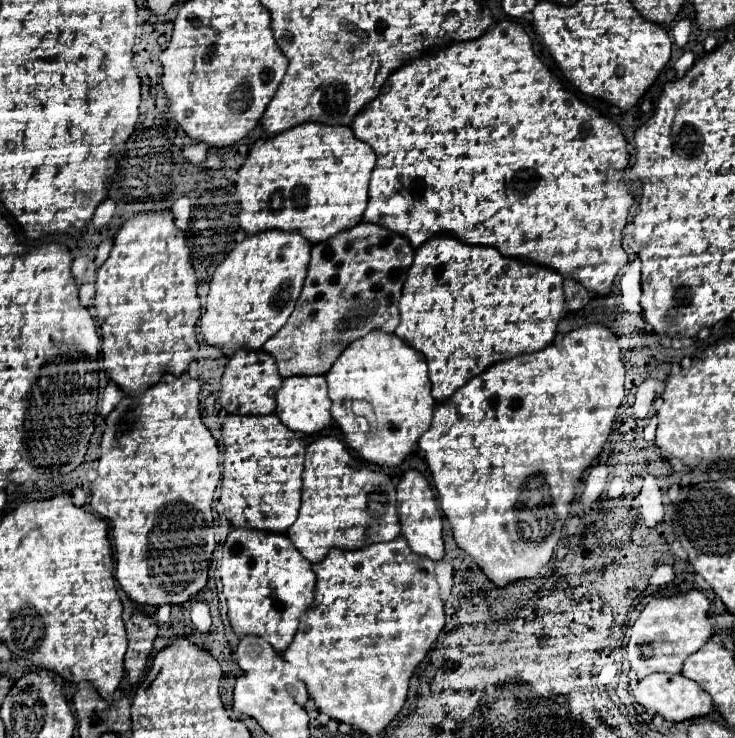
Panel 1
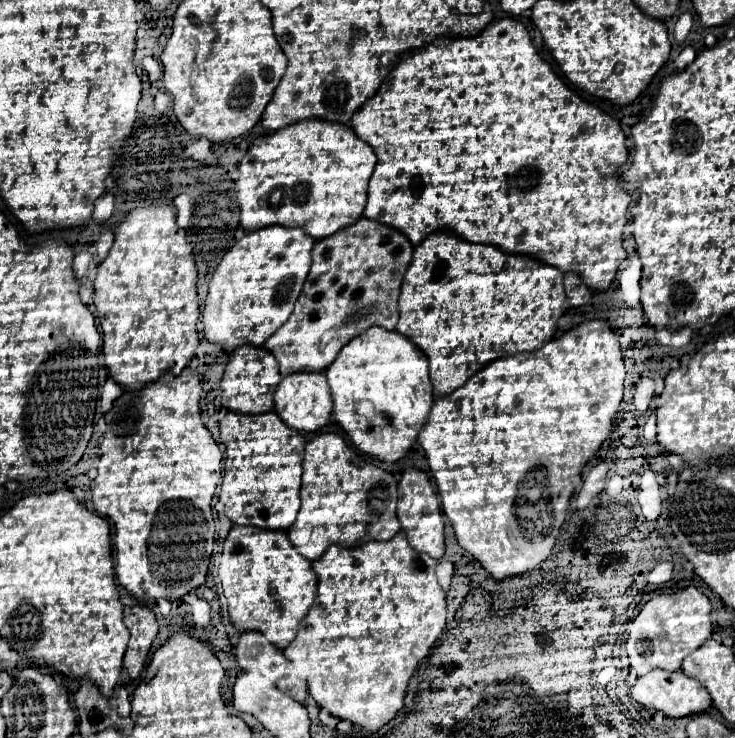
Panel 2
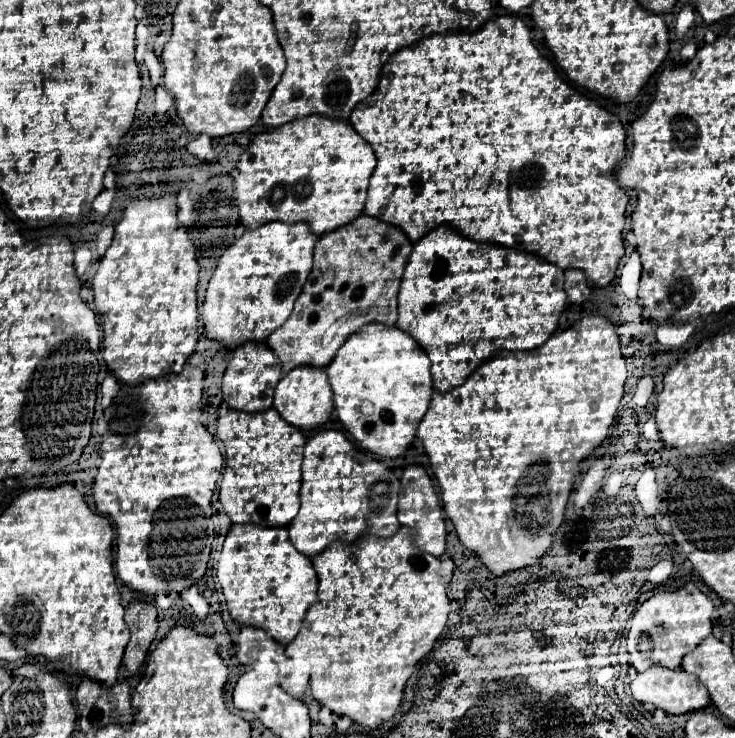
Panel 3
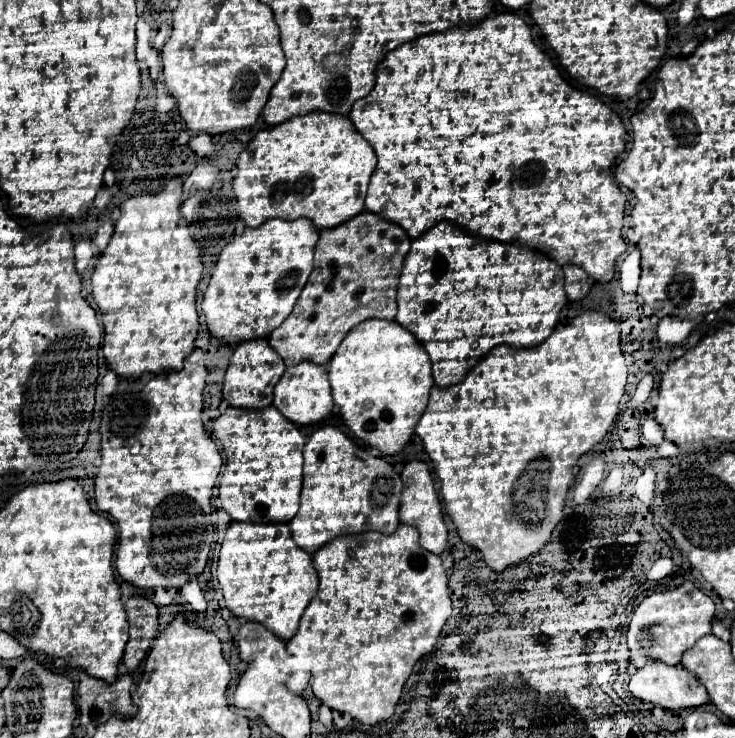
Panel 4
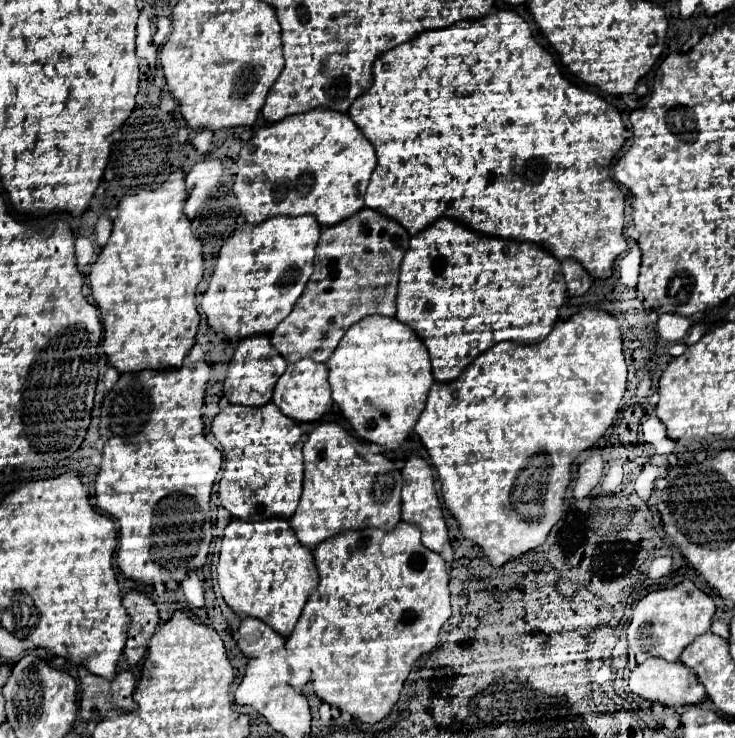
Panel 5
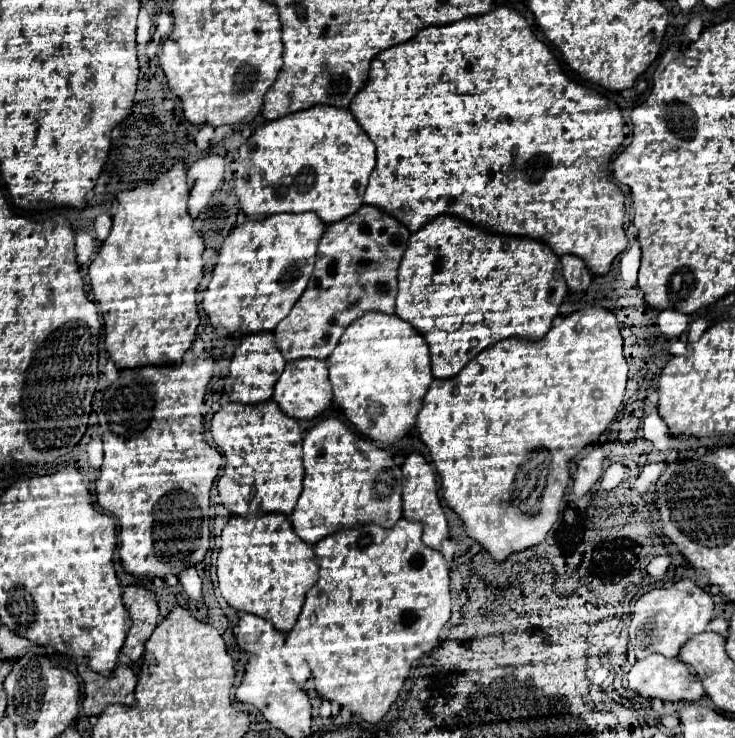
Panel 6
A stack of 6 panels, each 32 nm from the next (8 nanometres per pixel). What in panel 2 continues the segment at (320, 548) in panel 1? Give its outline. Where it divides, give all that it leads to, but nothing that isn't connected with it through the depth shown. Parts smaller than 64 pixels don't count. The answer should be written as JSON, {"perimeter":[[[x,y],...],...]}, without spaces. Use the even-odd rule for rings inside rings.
{"perimeter":[[[322,432],[314,436],[304,450],[302,474],[302,508],[296,522],[288,528],[290,542],[308,560],[320,558],[330,544],[354,546],[364,540],[390,540],[398,530],[396,518],[398,482],[344,440],[336,432]]]}

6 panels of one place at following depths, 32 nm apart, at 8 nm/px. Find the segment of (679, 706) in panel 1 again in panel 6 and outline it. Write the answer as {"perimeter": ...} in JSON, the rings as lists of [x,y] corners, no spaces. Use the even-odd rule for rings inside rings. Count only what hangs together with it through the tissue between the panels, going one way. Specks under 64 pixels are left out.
{"perimeter":[[[650,654],[644,660],[638,660],[628,672],[628,684],[632,690],[636,690],[644,698],[660,698],[660,700],[670,700],[670,702],[680,702],[680,700],[692,702],[704,696],[702,682],[696,676],[692,666],[684,664],[678,658],[664,658],[658,654]]]}

